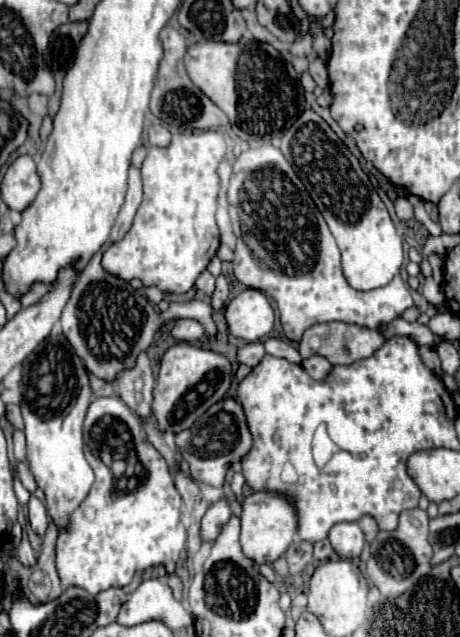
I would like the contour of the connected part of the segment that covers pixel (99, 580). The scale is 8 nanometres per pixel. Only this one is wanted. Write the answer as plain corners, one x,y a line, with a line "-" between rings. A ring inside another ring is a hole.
109,396
109,398
95,398
89,404
85,424
83,424
83,452
87,462
91,464
95,472
95,484
85,498
85,502
71,514
71,526
65,532
59,532
57,538
57,572
61,578
61,584
65,588
83,588
91,594
97,594
107,588
123,588
127,586
135,572
141,572
145,568
153,566
165,566
169,574
175,572
179,556
185,548
187,532
181,522
181,496
173,484
173,476
169,472
169,466
165,458
155,450
153,444
145,440
145,430
119,396
-
103,454
111,456
111,462
115,460
125,460
127,470
125,476
129,474
131,486
127,490
119,488
119,478
113,476
111,466
101,458

